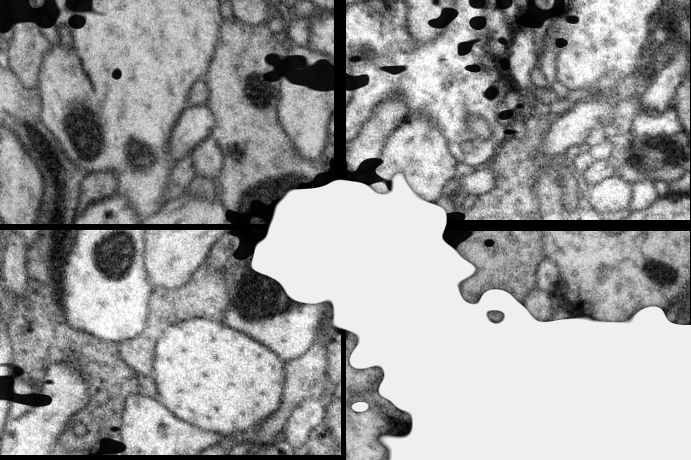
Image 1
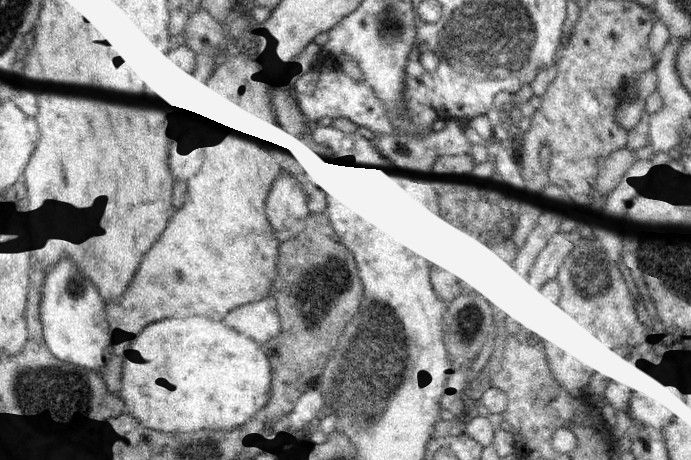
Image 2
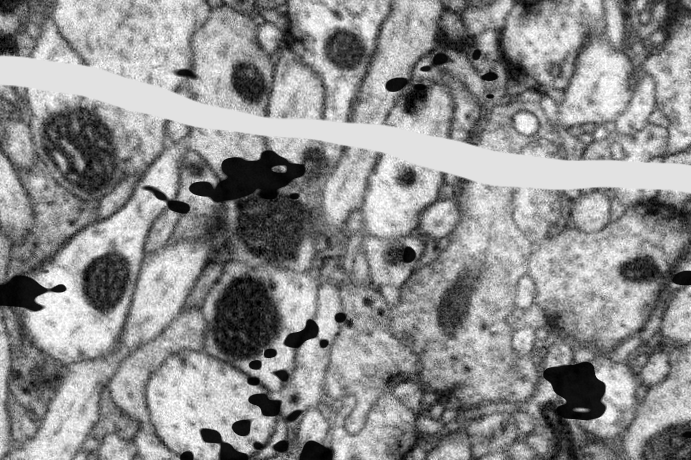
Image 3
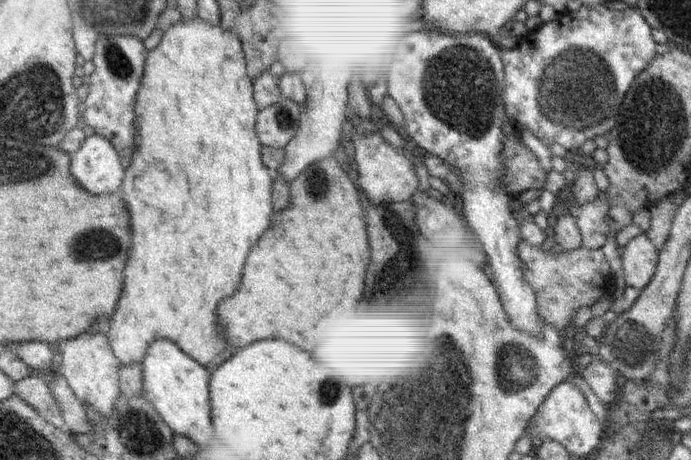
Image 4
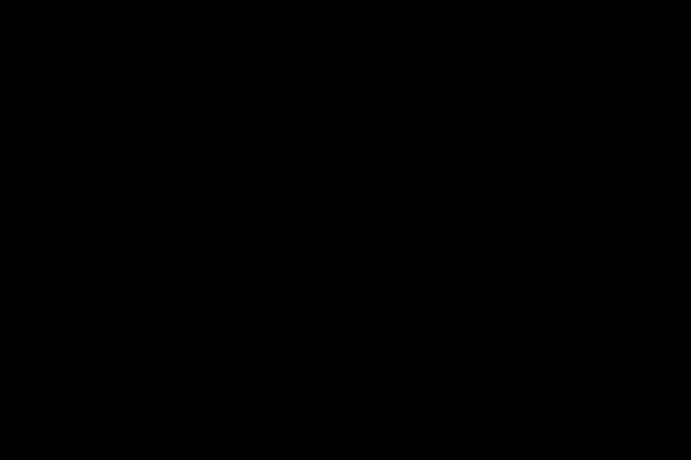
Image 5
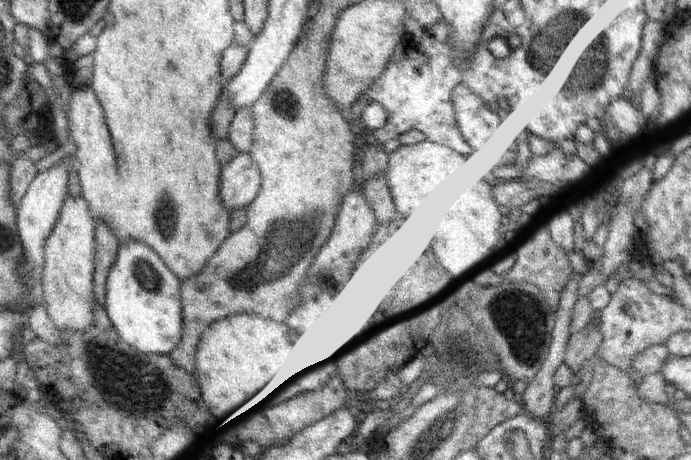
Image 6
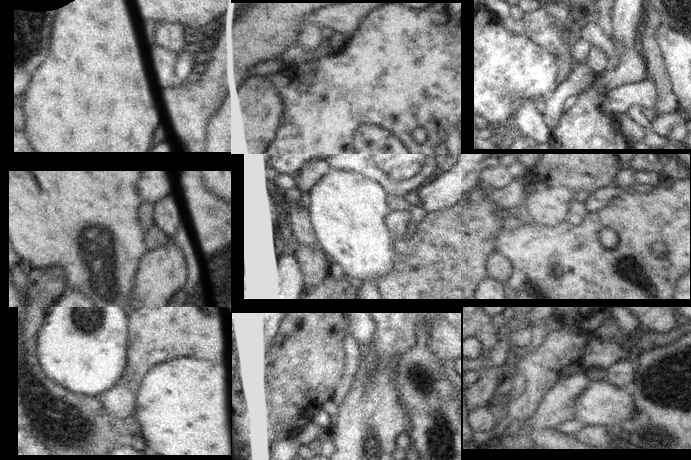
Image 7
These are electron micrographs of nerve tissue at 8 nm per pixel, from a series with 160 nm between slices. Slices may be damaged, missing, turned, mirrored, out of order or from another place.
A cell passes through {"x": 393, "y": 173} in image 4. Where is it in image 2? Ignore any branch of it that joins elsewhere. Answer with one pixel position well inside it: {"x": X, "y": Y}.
{"x": 288, "y": 205}

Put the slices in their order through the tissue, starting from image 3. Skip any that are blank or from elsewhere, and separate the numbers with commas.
3, 1, 7, 6, 2, 4

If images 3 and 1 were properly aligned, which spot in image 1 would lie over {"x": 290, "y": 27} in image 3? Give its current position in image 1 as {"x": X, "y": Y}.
{"x": 297, "y": 37}

